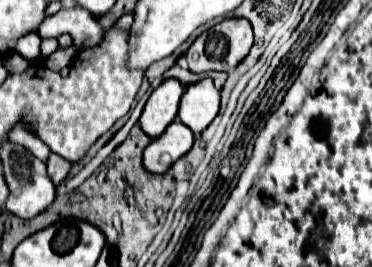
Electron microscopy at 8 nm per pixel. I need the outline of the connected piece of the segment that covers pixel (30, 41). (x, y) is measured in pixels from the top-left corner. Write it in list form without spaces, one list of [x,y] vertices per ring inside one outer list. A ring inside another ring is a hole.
[[[30,32],[30,36],[22,36],[16,44],[16,52],[20,52],[24,58],[38,58],[40,56],[40,36],[38,32]]]

